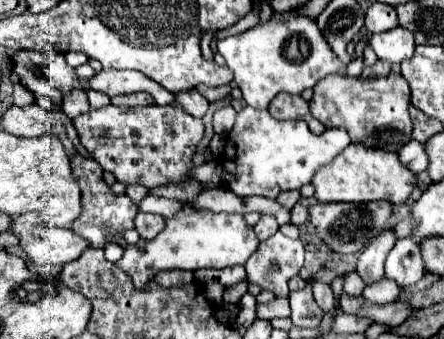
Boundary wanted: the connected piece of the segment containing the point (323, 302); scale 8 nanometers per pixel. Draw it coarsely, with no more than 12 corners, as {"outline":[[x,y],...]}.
{"outline":[[310,280],[314,300],[324,312],[334,310],[330,284]]}

